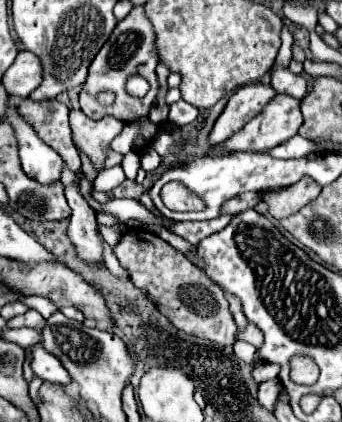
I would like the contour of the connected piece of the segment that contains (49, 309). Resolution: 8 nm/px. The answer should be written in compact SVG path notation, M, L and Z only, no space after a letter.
M24 297L22 303L28 305L28 309L36 309L40 315L44 315L44 319L48 319L48 317L58 309L58 307L56 307L50 299L46 299L46 297Z

